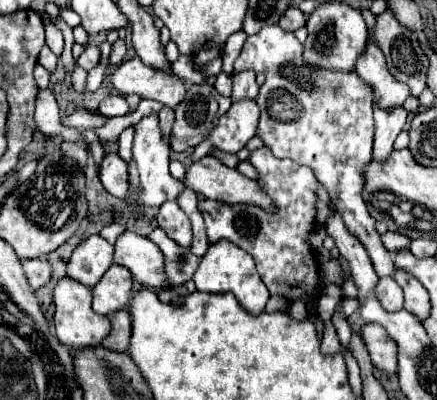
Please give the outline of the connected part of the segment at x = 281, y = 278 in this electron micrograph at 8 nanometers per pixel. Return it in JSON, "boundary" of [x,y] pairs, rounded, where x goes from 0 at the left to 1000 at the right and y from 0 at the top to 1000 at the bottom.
{"boundary":[[[613,368],[577,378],[572,408],[590,423],[600,443],[600,468],[627,498],[636,528],[609,533],[590,518],[568,513],[522,513],[490,498],[453,503],[453,523],[471,558],[471,588],[481,608],[494,598],[522,598],[586,653],[590,683],[622,738],[645,738],[664,753],[719,753],[728,748],[732,678],[714,618],[700,608],[700,593],[719,578],[723,553],[723,443],[696,413],[682,413],[664,398],[632,398]]]}

